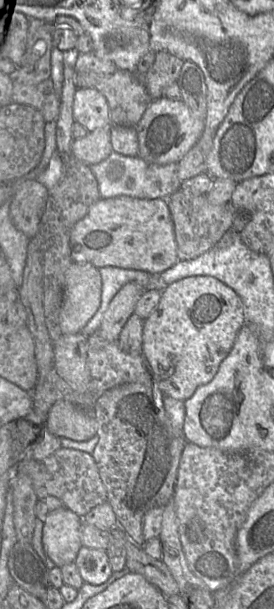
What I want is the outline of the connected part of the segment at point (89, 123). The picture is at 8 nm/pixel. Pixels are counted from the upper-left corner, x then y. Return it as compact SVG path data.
M77 88L73 102L73 118L88 132L111 126L107 100L93 88Z

